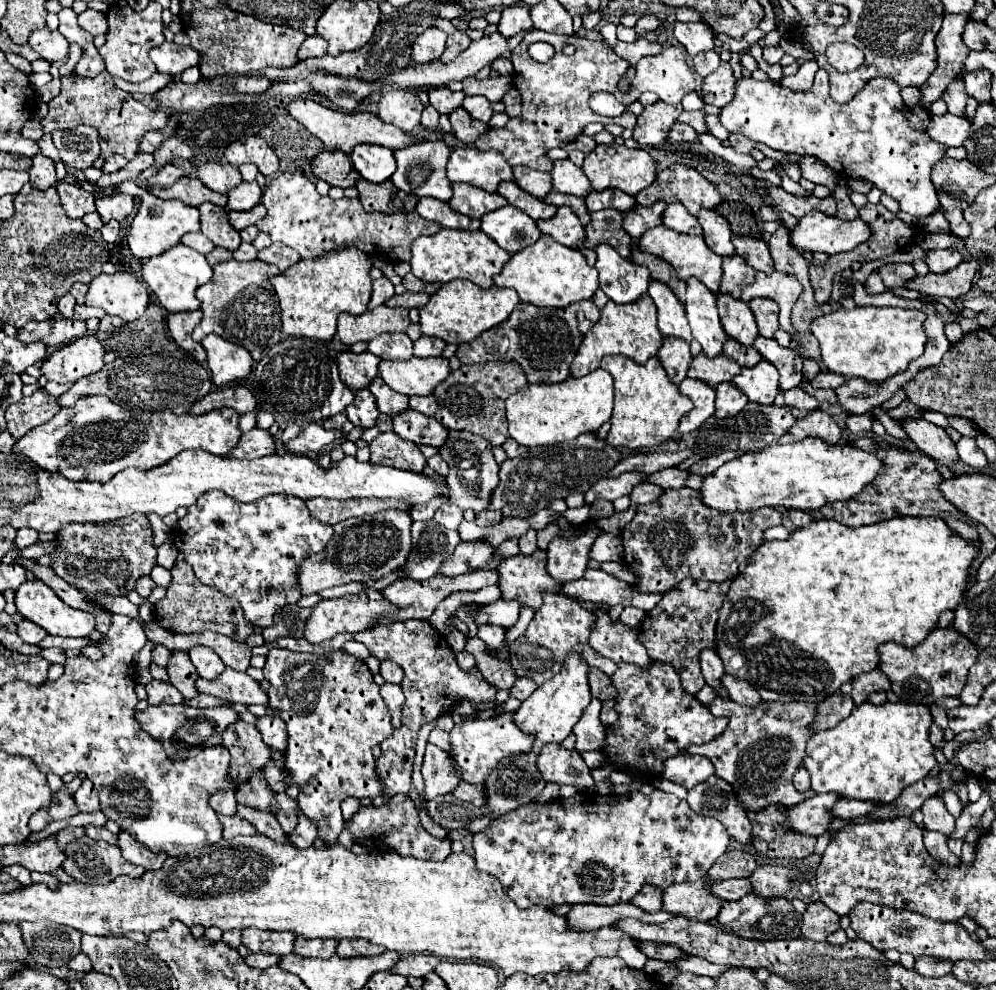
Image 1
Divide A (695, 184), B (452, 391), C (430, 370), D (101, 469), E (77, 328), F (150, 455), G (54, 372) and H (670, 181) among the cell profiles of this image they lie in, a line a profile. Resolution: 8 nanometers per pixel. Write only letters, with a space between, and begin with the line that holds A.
A H
B
C
D F
E
G

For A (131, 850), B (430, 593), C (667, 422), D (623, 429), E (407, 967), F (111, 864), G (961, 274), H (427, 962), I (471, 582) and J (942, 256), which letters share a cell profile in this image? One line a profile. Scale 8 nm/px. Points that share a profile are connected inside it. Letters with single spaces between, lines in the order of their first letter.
A
B I
C D
E H
F
G
J

